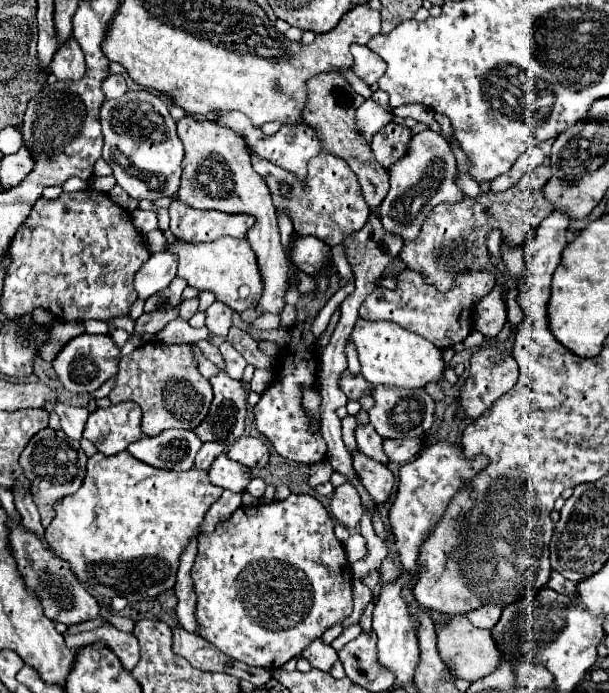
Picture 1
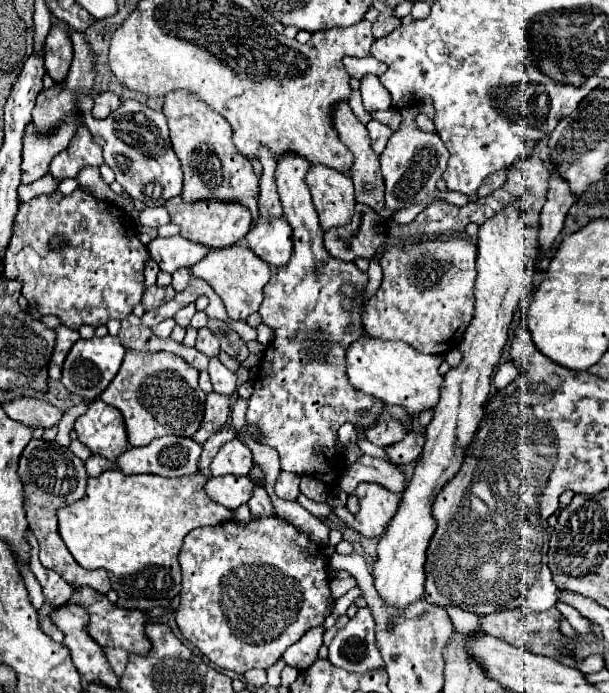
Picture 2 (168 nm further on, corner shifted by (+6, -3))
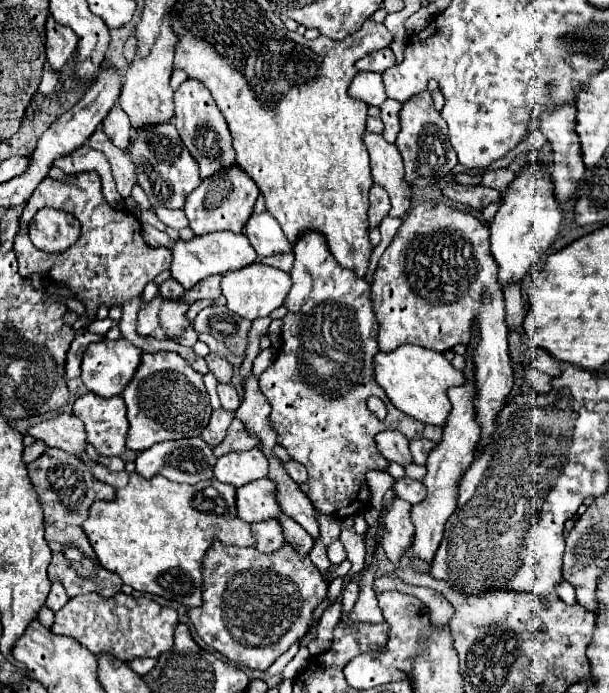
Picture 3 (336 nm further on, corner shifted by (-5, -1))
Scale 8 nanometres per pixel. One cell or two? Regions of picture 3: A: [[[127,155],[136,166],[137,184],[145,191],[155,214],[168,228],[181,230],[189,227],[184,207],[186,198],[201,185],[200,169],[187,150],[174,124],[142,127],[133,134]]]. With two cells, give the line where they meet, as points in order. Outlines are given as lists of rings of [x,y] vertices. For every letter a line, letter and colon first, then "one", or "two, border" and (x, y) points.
A: two, border (153, 208), (165, 206), (183, 209)

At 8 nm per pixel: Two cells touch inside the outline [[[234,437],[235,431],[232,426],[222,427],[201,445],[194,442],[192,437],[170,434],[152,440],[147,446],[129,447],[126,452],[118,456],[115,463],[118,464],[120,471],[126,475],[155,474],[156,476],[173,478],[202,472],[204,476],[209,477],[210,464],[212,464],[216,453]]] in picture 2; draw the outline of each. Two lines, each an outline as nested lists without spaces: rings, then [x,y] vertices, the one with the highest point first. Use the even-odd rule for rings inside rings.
[[[232,426],[222,427],[221,430],[218,430],[213,436],[210,436],[208,440],[204,441],[202,445],[202,453],[199,456],[197,462],[197,468],[199,472],[202,472],[204,476],[209,477],[209,468],[212,464],[212,460],[216,456],[216,453],[219,452],[220,448],[224,444],[227,444],[228,441],[233,440],[235,437],[235,431],[233,431]]]
[[[170,434],[152,440],[147,446],[129,447],[120,454],[115,463],[123,474],[155,474],[166,478],[180,477],[199,472],[197,462],[202,453],[202,445],[192,440],[192,437],[176,436]]]

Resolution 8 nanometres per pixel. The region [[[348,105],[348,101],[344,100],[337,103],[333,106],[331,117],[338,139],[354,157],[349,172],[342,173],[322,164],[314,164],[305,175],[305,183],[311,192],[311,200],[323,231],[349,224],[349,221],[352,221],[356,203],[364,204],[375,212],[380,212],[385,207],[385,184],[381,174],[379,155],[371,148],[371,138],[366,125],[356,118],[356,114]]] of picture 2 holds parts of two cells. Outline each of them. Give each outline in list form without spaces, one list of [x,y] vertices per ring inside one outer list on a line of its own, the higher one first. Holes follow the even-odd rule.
[[[342,100],[333,106],[331,112],[333,126],[335,126],[338,139],[352,152],[354,157],[353,164],[347,175],[352,179],[356,203],[364,204],[367,208],[380,212],[385,207],[385,184],[381,174],[379,155],[371,148],[371,138],[366,125],[356,118],[356,114],[348,105],[348,101]]]
[[[314,164],[305,175],[305,183],[323,231],[352,221],[356,206],[355,189],[347,173]]]

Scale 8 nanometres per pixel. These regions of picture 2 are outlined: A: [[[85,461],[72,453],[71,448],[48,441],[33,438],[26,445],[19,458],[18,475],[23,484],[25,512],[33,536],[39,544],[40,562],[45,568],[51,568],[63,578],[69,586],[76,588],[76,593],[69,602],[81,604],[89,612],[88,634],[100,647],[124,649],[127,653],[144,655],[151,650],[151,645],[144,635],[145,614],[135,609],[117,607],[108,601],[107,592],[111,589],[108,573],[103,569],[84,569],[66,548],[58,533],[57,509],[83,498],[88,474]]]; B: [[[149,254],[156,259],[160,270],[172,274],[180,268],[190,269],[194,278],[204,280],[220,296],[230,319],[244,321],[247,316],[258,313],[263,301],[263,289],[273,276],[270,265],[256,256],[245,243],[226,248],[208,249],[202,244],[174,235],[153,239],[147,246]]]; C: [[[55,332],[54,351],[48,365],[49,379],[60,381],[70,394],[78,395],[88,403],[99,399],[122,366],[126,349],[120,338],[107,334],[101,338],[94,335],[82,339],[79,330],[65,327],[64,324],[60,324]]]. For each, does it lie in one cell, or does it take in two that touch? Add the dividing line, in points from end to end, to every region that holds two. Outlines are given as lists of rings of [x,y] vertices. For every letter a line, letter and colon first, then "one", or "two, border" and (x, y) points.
A: two, border (77, 589), (87, 585), (94, 587), (105, 595)
B: two, border (209, 249), (203, 258), (194, 263), (190, 268)
C: two, border (80, 336), (71, 346), (62, 362), (59, 380)

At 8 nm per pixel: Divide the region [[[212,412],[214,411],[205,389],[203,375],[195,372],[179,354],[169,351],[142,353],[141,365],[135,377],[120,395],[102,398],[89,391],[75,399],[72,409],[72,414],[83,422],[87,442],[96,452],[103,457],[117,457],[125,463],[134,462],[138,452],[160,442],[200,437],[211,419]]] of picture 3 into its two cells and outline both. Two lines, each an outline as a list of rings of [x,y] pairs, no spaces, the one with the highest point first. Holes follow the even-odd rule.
[[[176,352],[142,353],[141,365],[136,371],[135,377],[120,395],[126,404],[129,422],[126,445],[129,450],[136,453],[168,440],[200,437],[214,412],[209,402],[209,394],[205,389],[203,375],[195,372],[187,361]]]
[[[89,391],[87,394],[75,399],[72,414],[83,422],[87,434],[87,442],[95,448],[100,456],[117,457],[121,461],[125,461],[125,463],[134,462],[137,453],[129,450],[126,445],[129,422],[126,404],[121,395],[102,398],[102,396],[97,396],[97,394]]]

